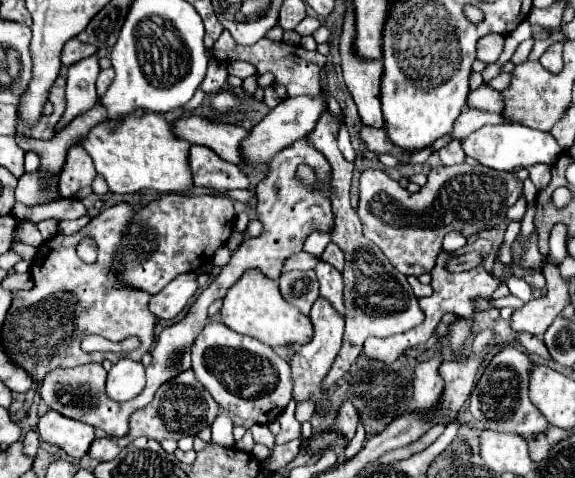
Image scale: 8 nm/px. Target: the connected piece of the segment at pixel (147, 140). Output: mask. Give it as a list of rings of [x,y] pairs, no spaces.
[[[130,113],[120,119],[106,119],[102,125],[96,125],[80,145],[92,157],[98,173],[106,179],[114,193],[136,193],[148,189],[180,193],[192,189],[192,175],[188,167],[190,143],[176,139],[168,121],[158,113],[146,113],[142,117]]]

